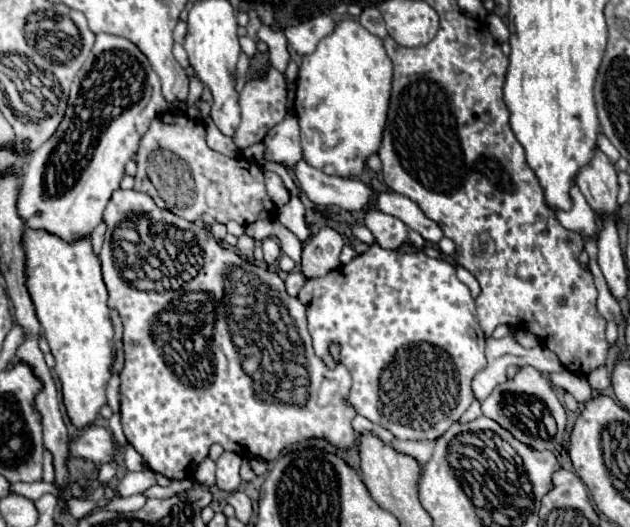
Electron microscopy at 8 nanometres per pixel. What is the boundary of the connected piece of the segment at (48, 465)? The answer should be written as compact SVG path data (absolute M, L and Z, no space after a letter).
M44 448L43 451L43 477L42 479L47 479L47 481L54 481L54 466L53 457L47 449Z

